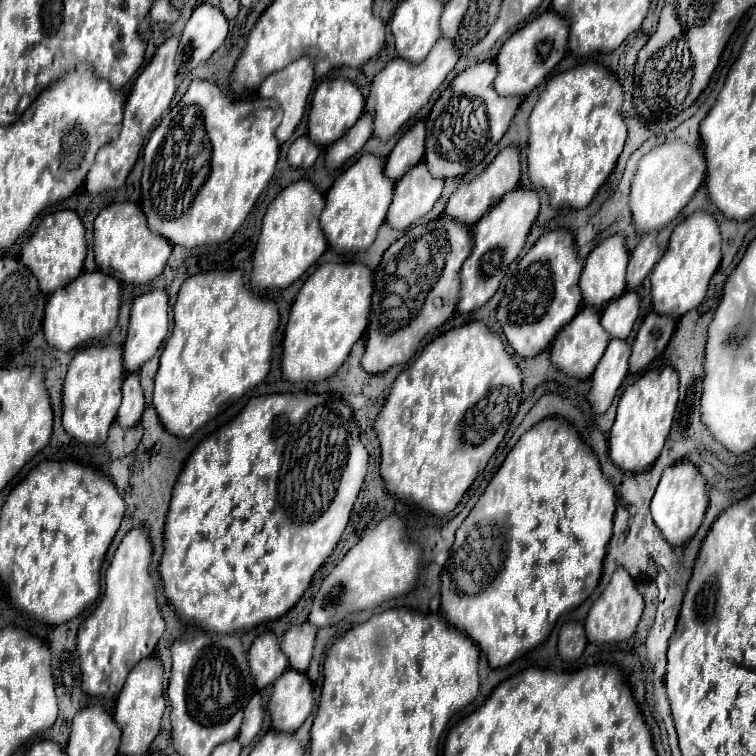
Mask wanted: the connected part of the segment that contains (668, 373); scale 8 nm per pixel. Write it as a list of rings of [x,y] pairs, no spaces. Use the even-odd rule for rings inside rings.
[[[672,367],[646,371],[634,385],[626,387],[618,401],[616,421],[610,429],[610,459],[622,471],[644,471],[660,455],[670,433],[678,403],[678,373]]]

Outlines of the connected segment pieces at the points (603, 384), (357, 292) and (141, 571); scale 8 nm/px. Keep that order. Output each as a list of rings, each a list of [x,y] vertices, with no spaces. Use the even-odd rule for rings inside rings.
[[[612,339],[596,371],[592,373],[592,389],[588,399],[596,413],[604,413],[610,407],[618,387],[622,385],[628,373],[628,359],[630,359],[630,345],[626,341]]]
[[[322,263],[302,285],[284,331],[282,375],[286,381],[322,381],[346,361],[370,317],[372,271],[364,263]]]
[[[132,529],[118,545],[106,571],[102,601],[78,629],[76,649],[82,672],[82,689],[88,695],[114,697],[120,693],[130,669],[154,653],[164,633],[164,619],[158,609],[154,581],[148,573],[152,561],[152,541],[148,529]]]

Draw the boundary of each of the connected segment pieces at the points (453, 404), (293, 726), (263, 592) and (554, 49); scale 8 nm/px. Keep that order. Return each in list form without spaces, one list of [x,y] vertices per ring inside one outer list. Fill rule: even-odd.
[[[470,321],[436,337],[422,349],[412,367],[396,377],[388,401],[376,419],[376,435],[382,449],[380,475],[386,489],[398,499],[408,499],[428,513],[450,513],[474,479],[486,469],[488,459],[496,453],[500,441],[508,433],[510,421],[522,401],[520,395],[522,371],[506,351],[500,335],[486,323]]]
[[[288,669],[272,687],[270,697],[270,717],[272,727],[284,733],[294,733],[314,709],[312,683],[304,673]]]
[[[338,393],[266,395],[250,399],[234,419],[192,451],[174,485],[164,527],[160,573],[164,595],[176,613],[184,621],[222,635],[258,627],[290,611],[308,589],[312,575],[340,541],[364,483],[366,469],[368,453],[360,443],[354,411]],[[314,489],[320,501],[312,497]]]
[[[544,11],[536,15],[532,21],[528,21],[524,27],[520,27],[506,43],[500,47],[500,53],[496,57],[498,63],[498,77],[494,81],[494,87],[500,95],[528,95],[534,87],[538,87],[544,77],[554,69],[556,63],[566,53],[568,43],[568,21],[560,17],[558,13]]]

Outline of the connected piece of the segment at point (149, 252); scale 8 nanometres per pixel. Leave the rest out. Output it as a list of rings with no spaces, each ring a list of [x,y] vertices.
[[[112,203],[104,207],[94,221],[96,263],[100,271],[116,277],[122,283],[150,283],[164,271],[170,251],[172,245],[148,229],[146,217],[136,203]]]

